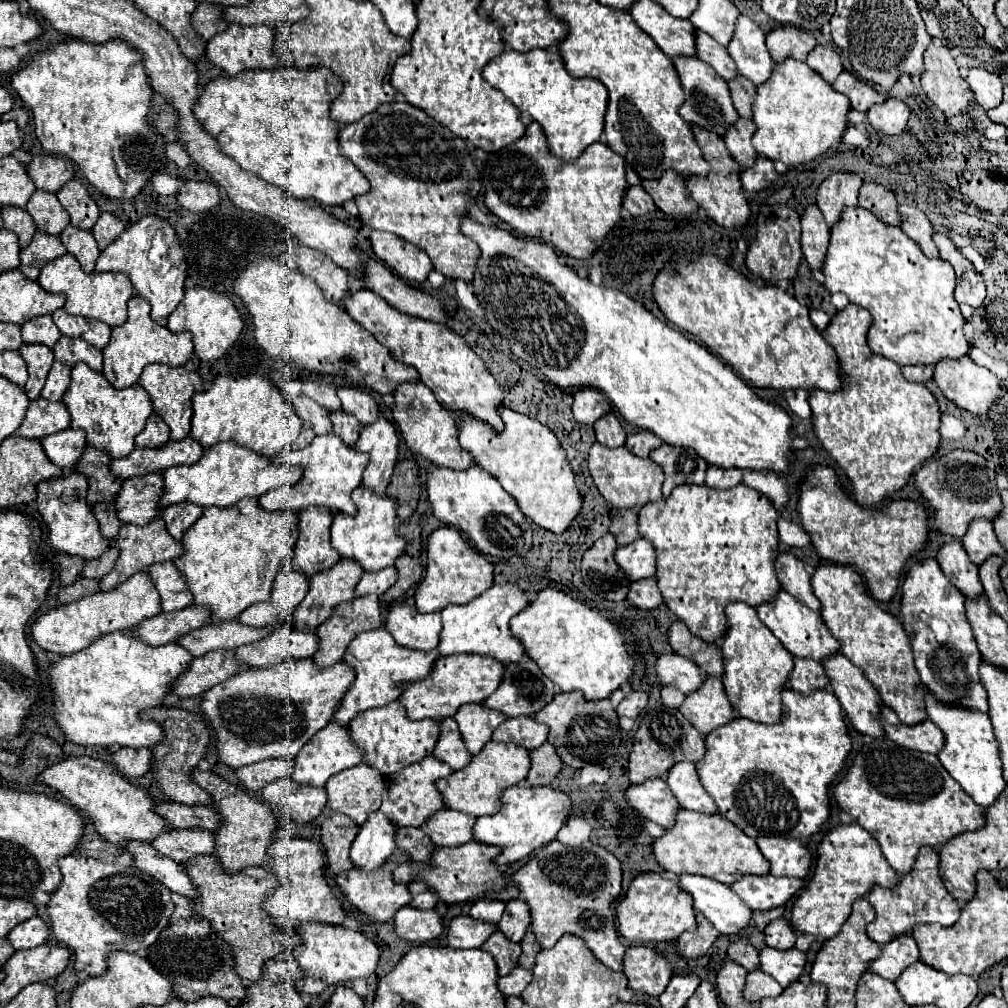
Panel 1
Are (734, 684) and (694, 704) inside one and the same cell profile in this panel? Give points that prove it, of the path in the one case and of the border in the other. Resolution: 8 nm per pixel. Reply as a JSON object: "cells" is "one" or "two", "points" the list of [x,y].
{"cells":"two","points":[[722,679],[726,696],[729,698],[729,701],[731,702],[731,705],[734,709],[734,714],[737,717]]}

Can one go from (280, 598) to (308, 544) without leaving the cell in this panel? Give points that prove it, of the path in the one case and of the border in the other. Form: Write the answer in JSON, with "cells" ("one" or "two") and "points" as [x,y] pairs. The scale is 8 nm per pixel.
{"cells":"two","points":[[280,572],[288,573],[291,569],[294,569],[300,571],[301,573],[304,573],[305,575],[308,575],[310,578]]}

